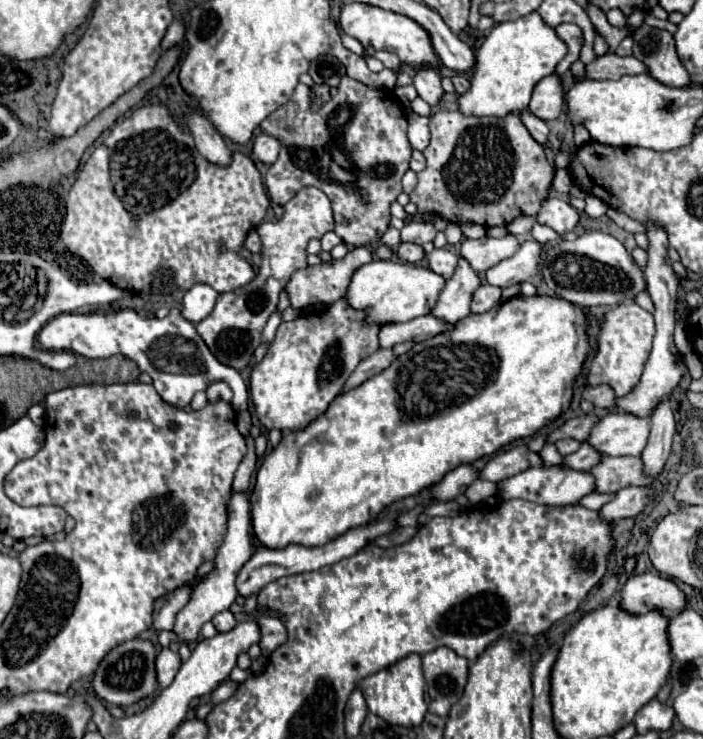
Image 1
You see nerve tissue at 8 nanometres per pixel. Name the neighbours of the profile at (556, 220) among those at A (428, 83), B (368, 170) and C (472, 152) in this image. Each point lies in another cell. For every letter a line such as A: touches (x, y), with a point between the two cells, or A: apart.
A: apart
B: apart
C: touches (540, 206)

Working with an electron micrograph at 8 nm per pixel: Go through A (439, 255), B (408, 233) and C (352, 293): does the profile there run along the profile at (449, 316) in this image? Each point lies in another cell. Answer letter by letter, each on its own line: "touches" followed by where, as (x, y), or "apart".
A: touches (455, 269)
B: apart
C: touches (437, 296)

